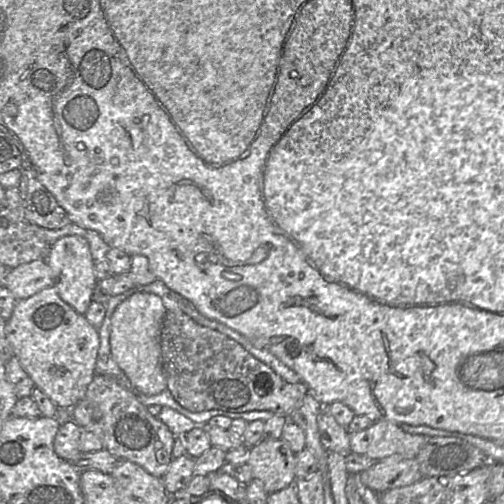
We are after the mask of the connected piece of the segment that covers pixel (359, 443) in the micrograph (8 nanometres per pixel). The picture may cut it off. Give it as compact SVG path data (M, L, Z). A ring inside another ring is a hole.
M375 421L365 430L350 434L352 453L377 461L390 457L415 458L429 436L408 434L390 421Z

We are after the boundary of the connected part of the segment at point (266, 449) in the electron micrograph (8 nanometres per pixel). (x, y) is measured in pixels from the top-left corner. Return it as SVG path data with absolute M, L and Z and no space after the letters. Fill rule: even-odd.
M280 439L261 440L250 447L248 465L253 478L260 482L268 494L294 484L295 453Z

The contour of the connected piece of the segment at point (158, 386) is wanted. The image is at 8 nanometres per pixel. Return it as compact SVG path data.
M138 292L121 302L111 317L112 357L132 385L146 396L160 394L167 388L161 353L161 331L166 312L159 296Z

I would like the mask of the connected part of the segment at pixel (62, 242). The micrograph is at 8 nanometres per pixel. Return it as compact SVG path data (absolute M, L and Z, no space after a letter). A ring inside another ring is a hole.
M76 235L61 237L51 245L46 260L52 272L53 288L65 303L84 315L93 301L92 295L98 282L88 241Z

